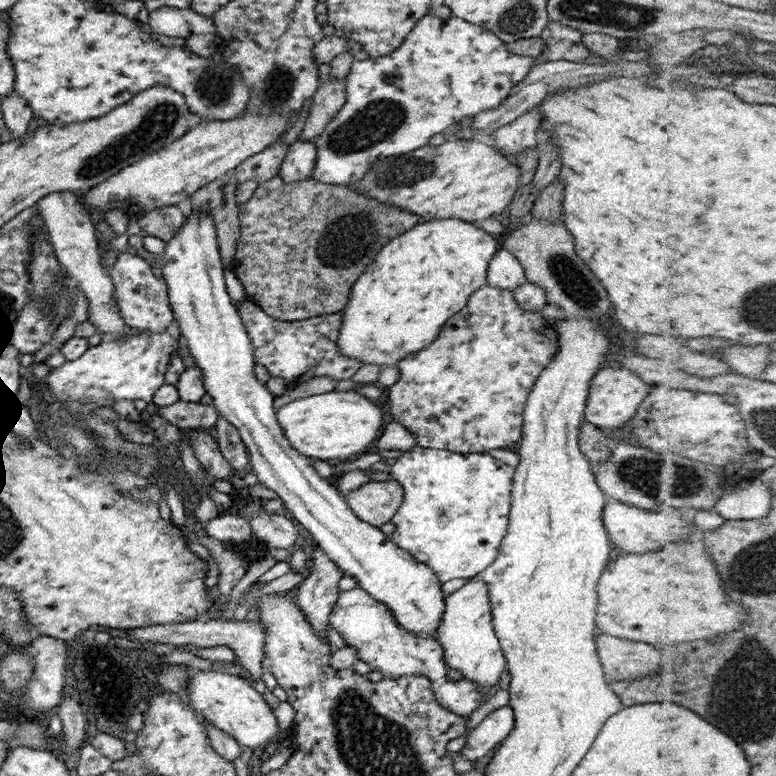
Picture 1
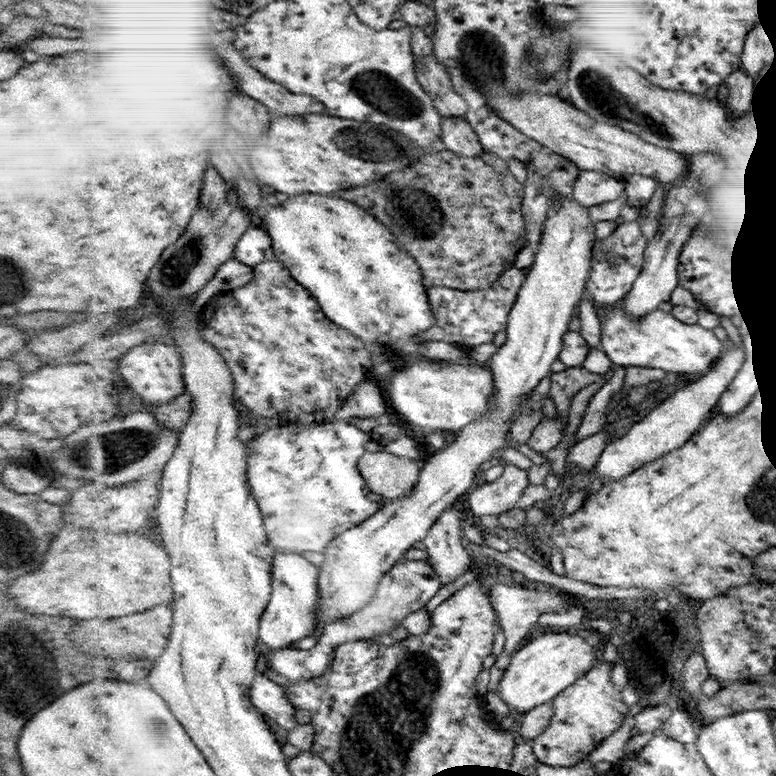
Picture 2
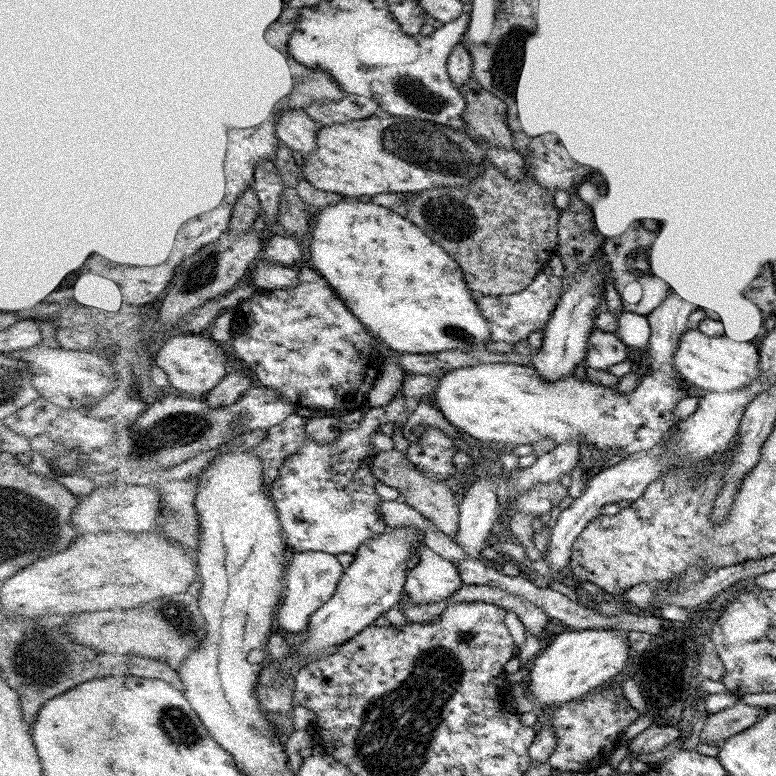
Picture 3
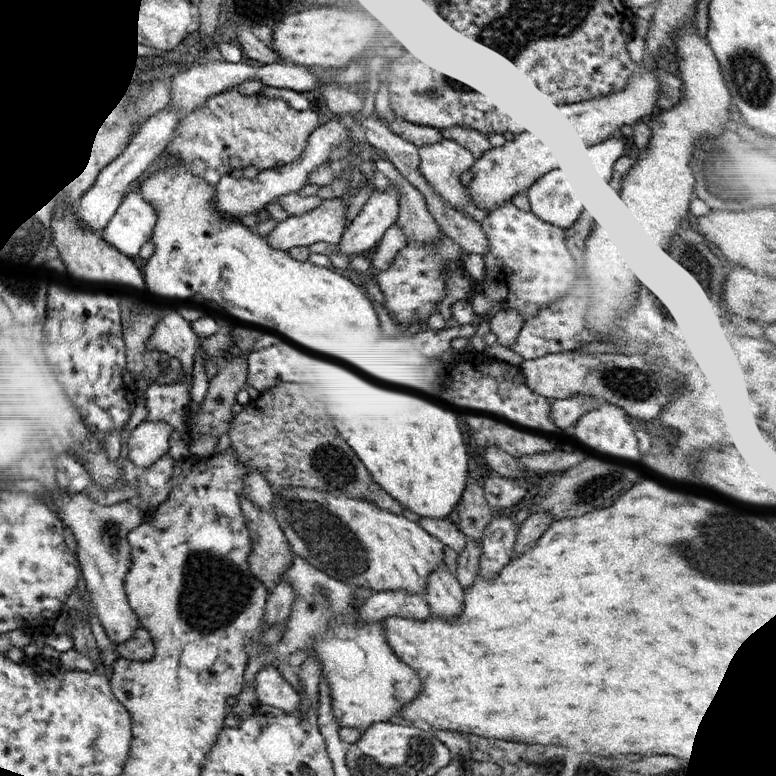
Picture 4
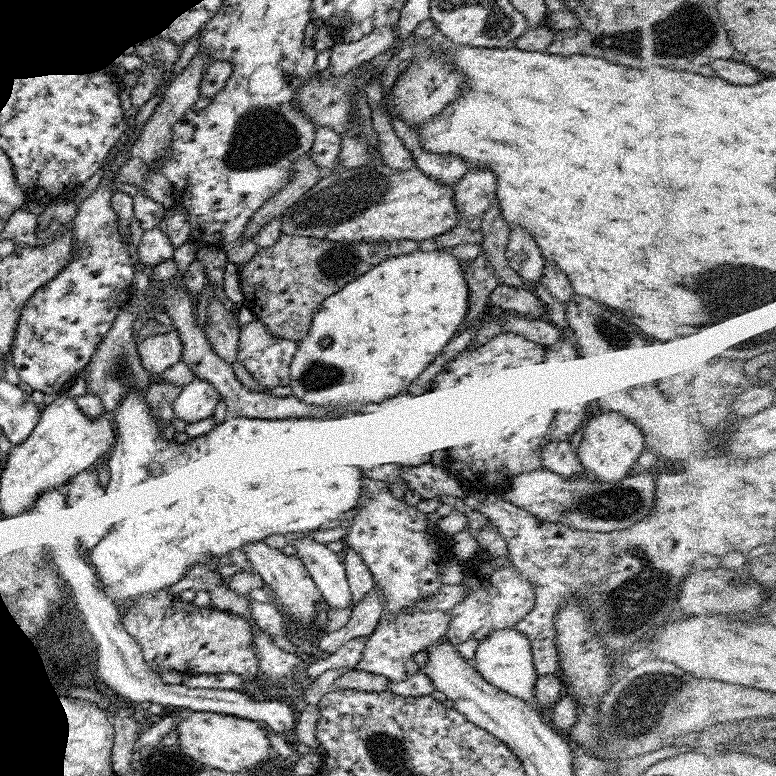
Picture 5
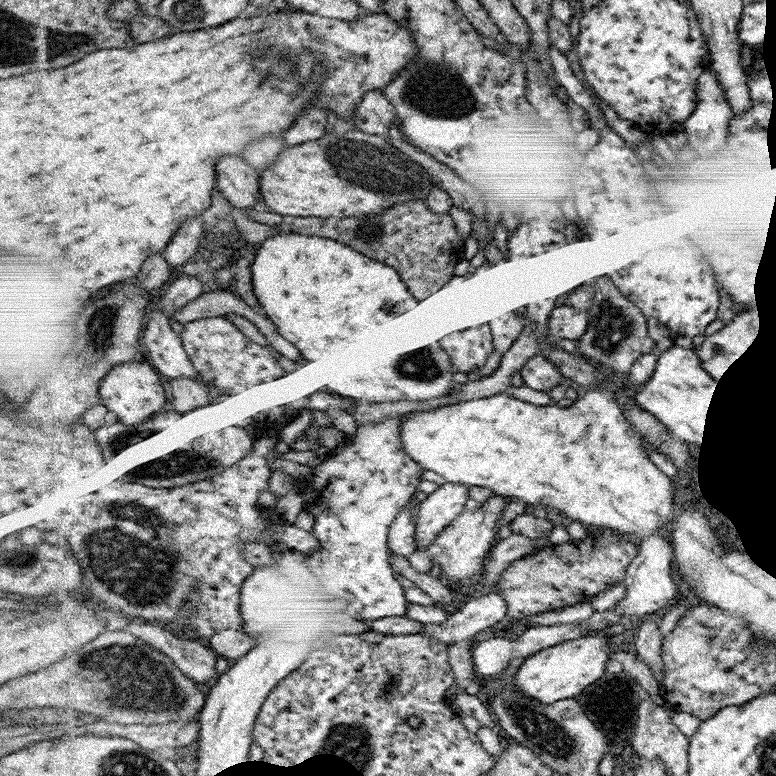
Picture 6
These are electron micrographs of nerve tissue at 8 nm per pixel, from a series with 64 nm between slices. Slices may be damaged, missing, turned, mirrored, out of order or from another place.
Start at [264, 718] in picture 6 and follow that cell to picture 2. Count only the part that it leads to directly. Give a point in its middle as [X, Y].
[368, 708]

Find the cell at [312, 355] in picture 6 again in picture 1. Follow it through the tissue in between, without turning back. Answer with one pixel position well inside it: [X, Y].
[420, 279]

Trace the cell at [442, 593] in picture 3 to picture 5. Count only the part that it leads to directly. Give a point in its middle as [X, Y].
[402, 554]

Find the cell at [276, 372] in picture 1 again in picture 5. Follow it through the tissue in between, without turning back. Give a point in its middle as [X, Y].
[266, 358]

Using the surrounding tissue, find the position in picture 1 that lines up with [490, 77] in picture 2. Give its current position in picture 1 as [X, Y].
[267, 109]

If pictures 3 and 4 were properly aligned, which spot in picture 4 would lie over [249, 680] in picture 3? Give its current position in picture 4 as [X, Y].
[672, 103]

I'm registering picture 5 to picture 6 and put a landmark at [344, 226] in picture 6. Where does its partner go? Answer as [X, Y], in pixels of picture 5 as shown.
[365, 253]

